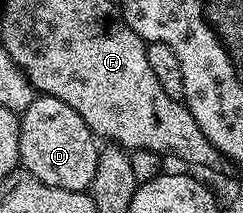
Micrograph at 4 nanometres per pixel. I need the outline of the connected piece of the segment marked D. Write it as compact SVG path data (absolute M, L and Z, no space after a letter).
M39 93L32 100L32 104L28 104L28 108L21 111L18 131L21 169L32 172L36 180L52 188L89 191L92 176L96 176L100 146L96 135L88 128L88 124L84 124L76 108L68 108L68 104L64 104L64 100L56 96Z

